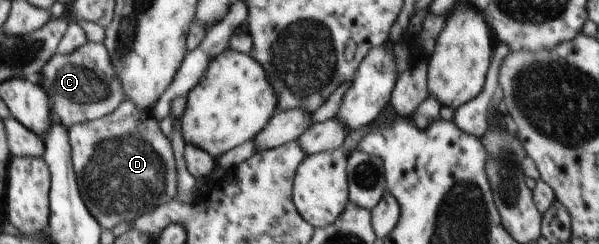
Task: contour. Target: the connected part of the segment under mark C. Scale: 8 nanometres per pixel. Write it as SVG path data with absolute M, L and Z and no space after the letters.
M89 41L73 55L58 52L45 66L40 83L49 94L52 108L67 131L79 124L111 115L127 100L122 81L112 62L112 54L105 43Z

